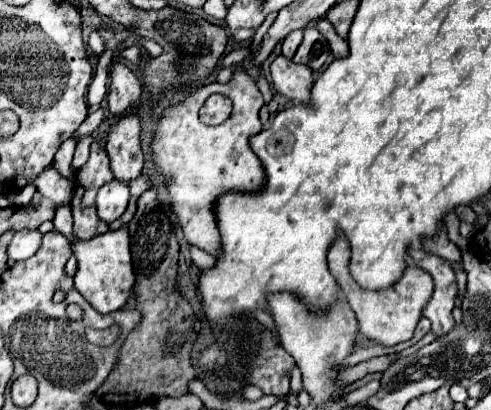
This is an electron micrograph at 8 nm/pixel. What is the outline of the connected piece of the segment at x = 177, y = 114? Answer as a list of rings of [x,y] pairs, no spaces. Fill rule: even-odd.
[[[239,70],[229,84],[213,82],[203,88],[193,88],[183,104],[171,106],[159,120],[153,154],[155,164],[169,182],[171,206],[179,216],[185,238],[215,258],[221,254],[221,236],[215,220],[217,200],[227,192],[257,194],[265,188],[265,168],[249,146],[249,138],[263,130],[259,120],[259,108],[263,104],[263,96],[253,78]],[[211,94],[223,94],[233,102],[231,116],[219,126],[207,126],[199,120],[199,108]]]

